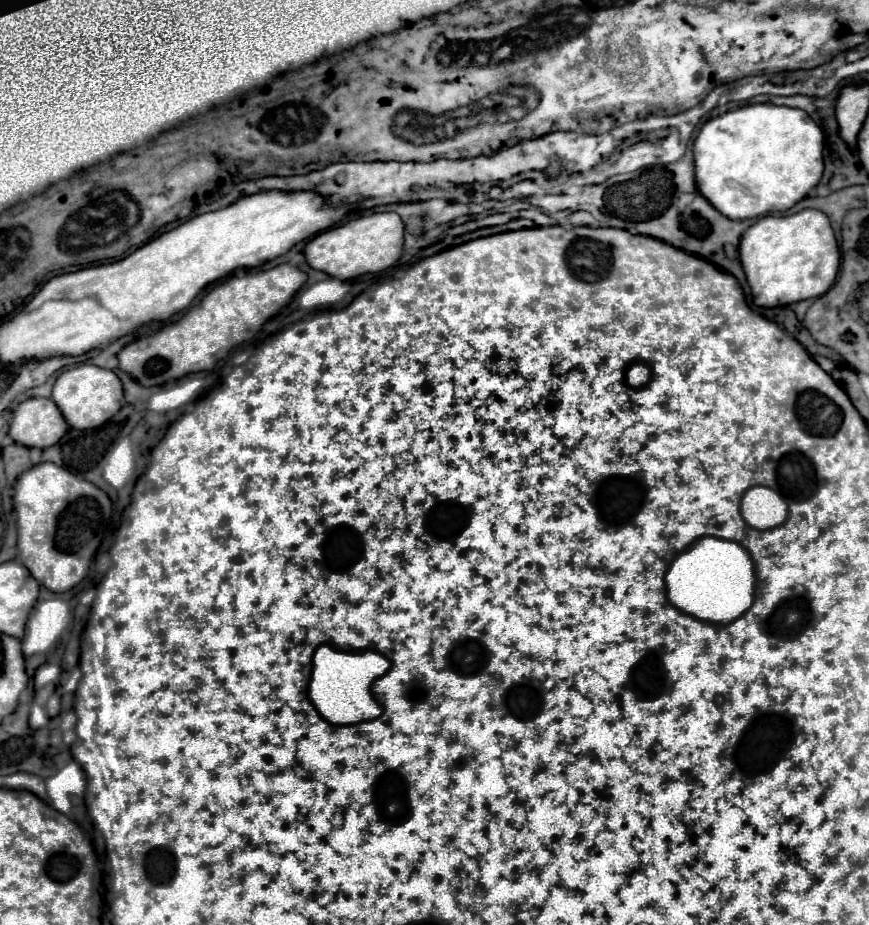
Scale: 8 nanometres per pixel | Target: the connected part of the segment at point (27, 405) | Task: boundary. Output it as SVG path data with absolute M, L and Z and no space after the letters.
M30 398L14 410L8 434L16 444L42 450L66 434L66 422L50 398Z

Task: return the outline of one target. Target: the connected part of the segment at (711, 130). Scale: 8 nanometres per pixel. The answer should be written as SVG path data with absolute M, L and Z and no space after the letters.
M750 104L710 118L696 142L696 184L700 194L732 220L784 212L820 182L824 134L800 108Z

